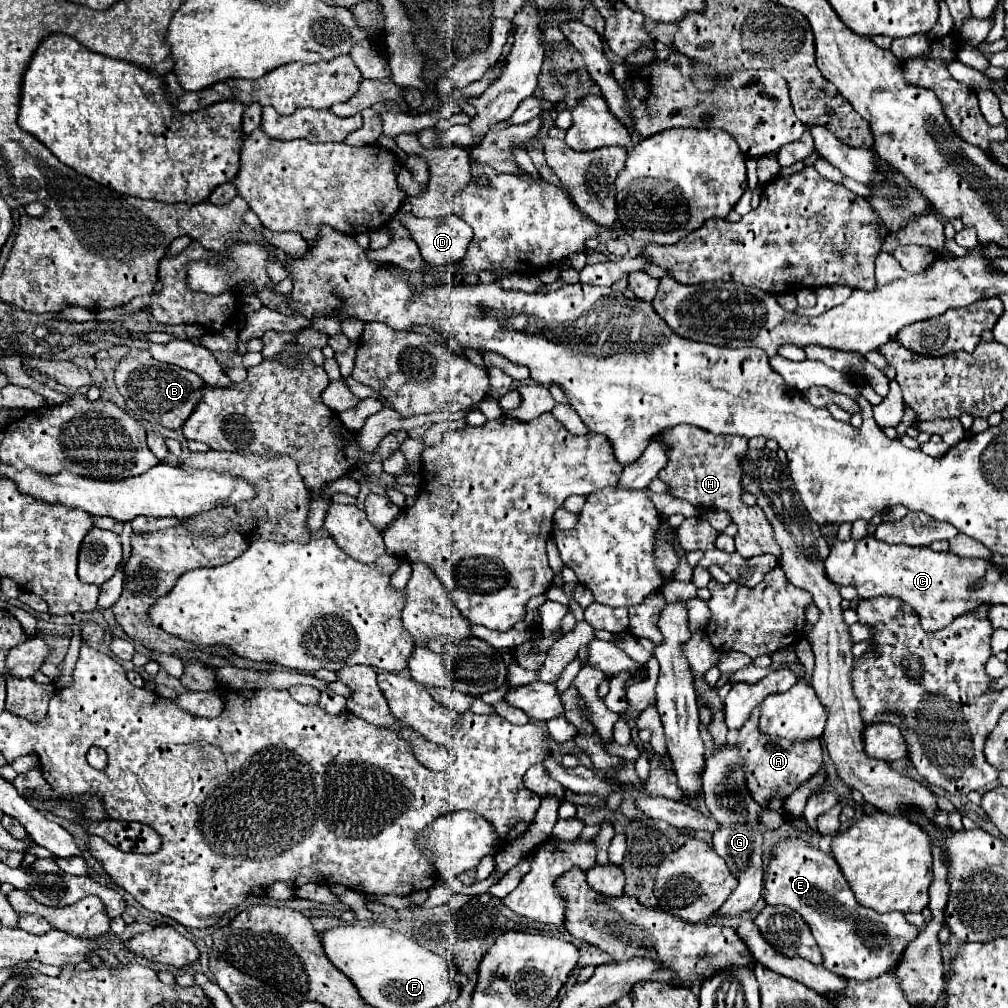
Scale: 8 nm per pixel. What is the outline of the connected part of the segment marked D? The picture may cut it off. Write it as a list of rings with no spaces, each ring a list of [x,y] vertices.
[[[399,211],[395,218],[407,225],[429,265],[443,267],[459,263],[473,239],[471,227],[454,214],[435,219],[417,219]]]

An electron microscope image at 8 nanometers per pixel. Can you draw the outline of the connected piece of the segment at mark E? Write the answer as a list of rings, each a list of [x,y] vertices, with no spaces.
[[[803,837],[781,839],[773,845],[771,859],[765,867],[763,897],[767,905],[787,905],[797,911],[811,927],[823,953],[823,965],[835,975],[857,981],[875,979],[889,971],[919,935],[919,929],[907,923],[899,911],[879,915],[877,911],[861,907],[835,859]]]

